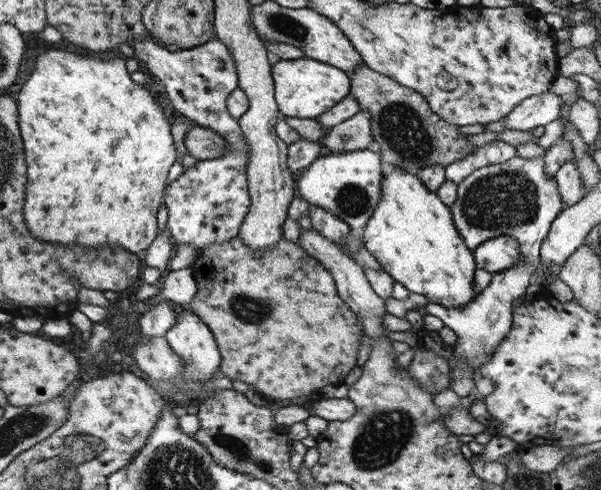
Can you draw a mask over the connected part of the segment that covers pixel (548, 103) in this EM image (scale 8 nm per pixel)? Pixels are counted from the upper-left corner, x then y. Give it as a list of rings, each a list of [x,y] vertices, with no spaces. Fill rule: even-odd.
[[[548,91],[527,97],[504,118],[503,127],[505,130],[528,132],[537,127],[543,129],[550,122],[557,121],[562,101],[563,96]]]

